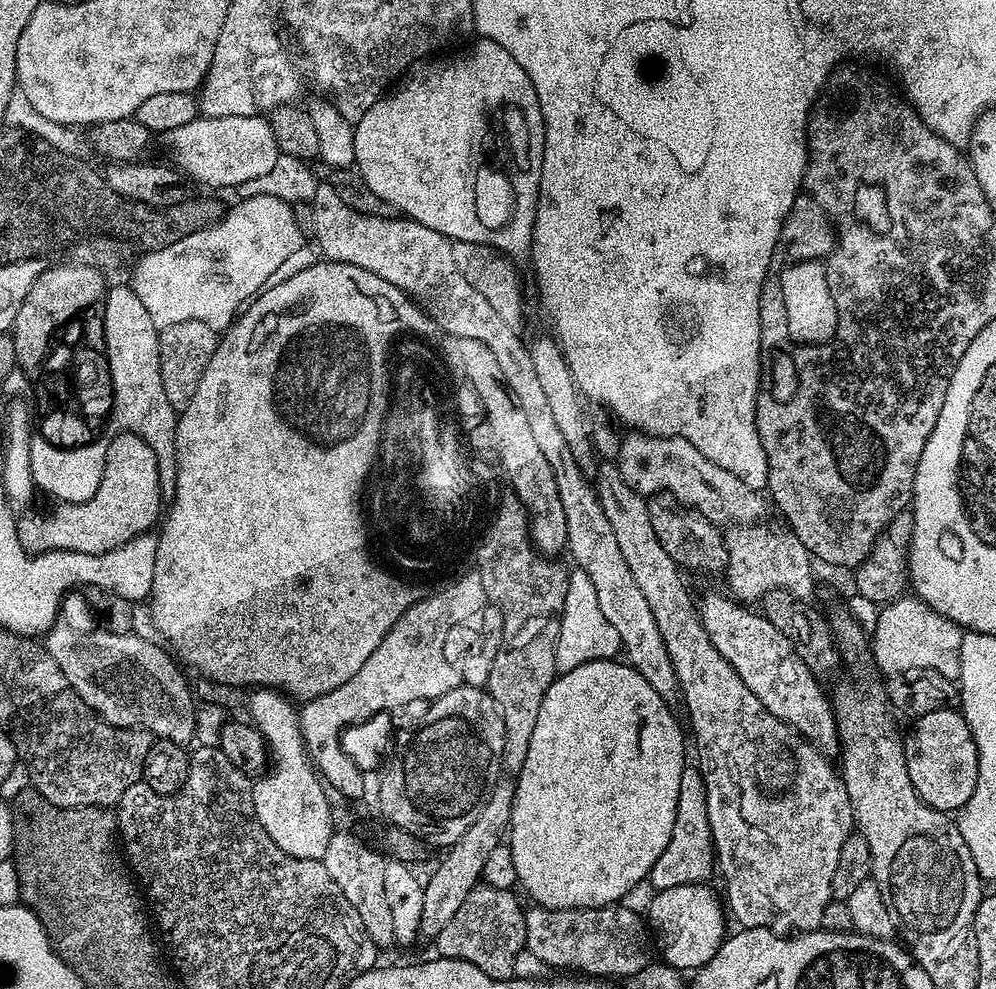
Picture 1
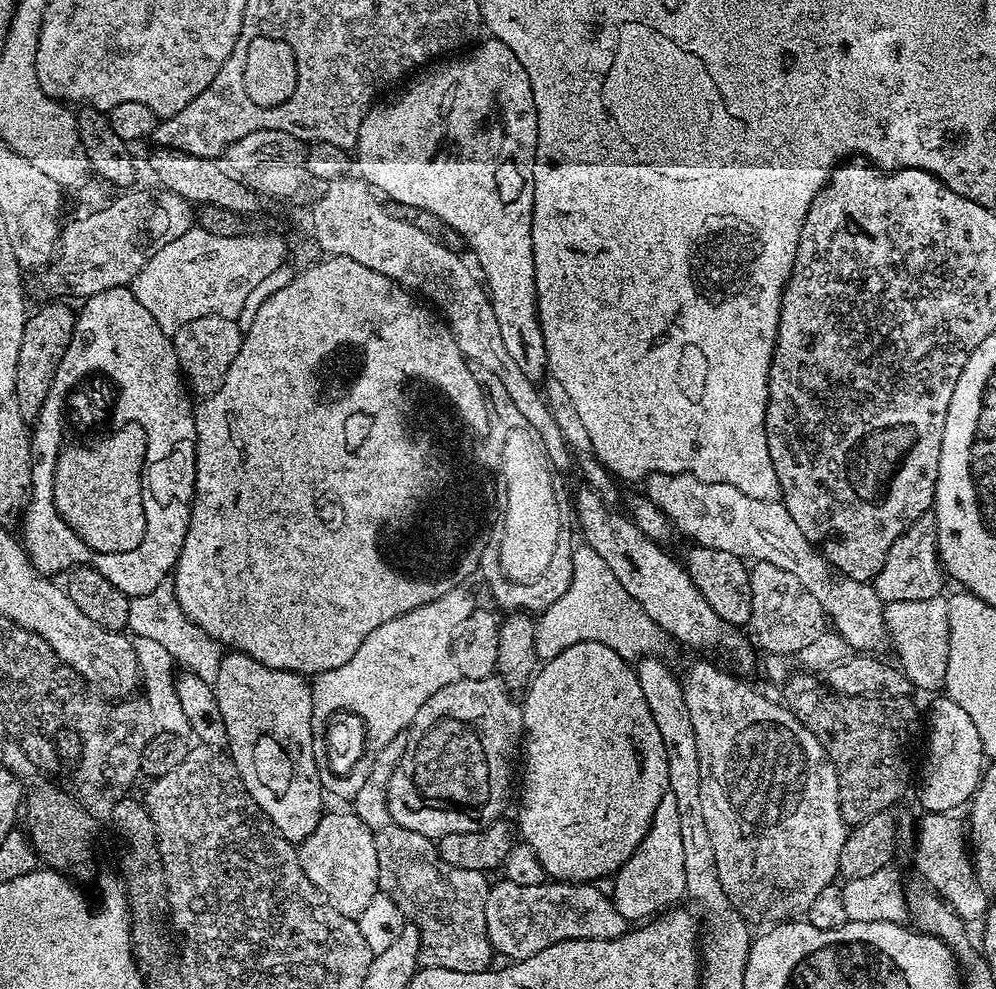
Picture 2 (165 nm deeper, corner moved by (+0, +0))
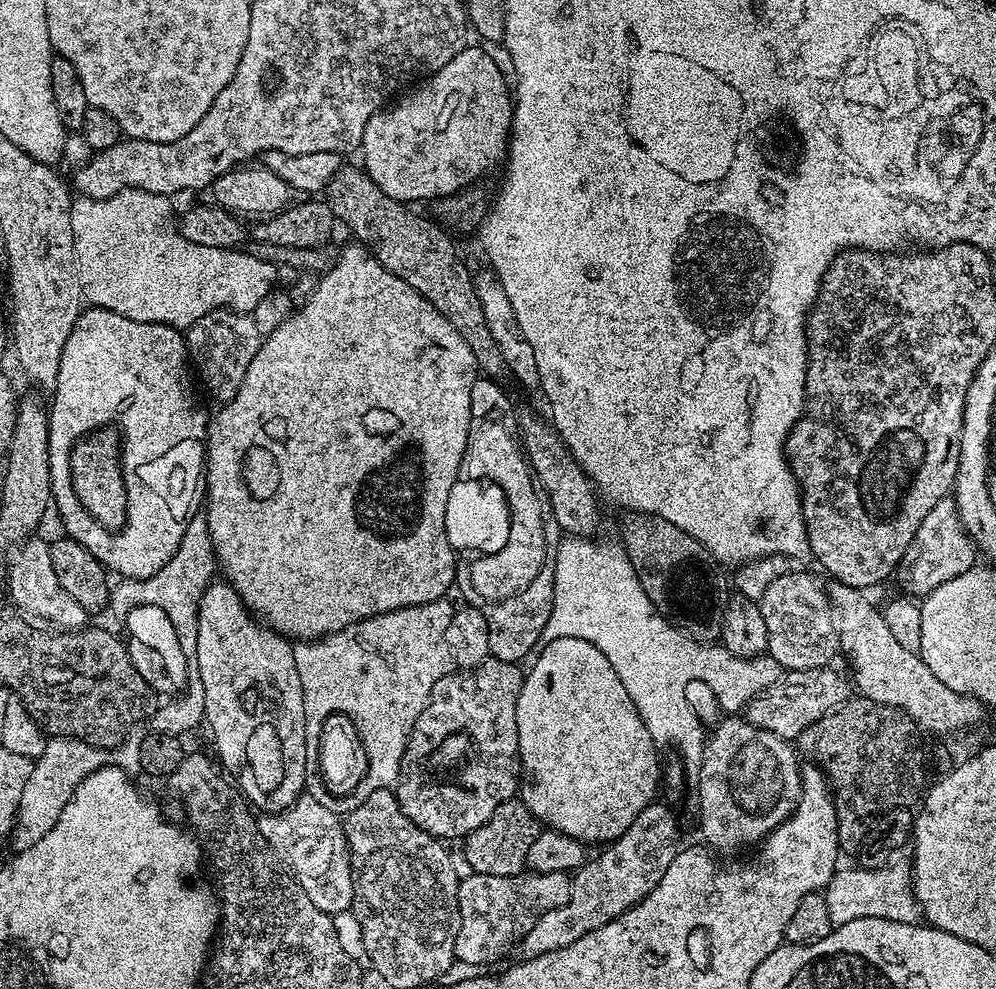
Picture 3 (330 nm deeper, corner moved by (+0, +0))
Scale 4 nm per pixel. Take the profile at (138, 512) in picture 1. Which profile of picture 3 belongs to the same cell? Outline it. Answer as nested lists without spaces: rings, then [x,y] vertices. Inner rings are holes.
[[[105,426],[77,440],[70,458],[74,494],[78,494],[78,502],[82,502],[88,513],[109,530],[123,529],[126,522],[126,482],[120,469],[121,447],[119,431]]]

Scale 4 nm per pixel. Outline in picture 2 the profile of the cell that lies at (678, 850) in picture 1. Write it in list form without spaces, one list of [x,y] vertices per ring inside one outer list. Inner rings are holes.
[[[662,794],[646,838],[642,838],[632,857],[614,873],[612,882],[612,904],[626,922],[647,921],[685,899],[686,870],[682,866],[682,833],[674,794]]]

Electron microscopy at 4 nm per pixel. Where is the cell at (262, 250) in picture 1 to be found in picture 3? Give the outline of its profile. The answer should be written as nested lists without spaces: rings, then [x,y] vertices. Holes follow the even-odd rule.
[[[127,188],[105,200],[82,195],[73,199],[70,230],[74,230],[74,254],[81,297],[93,308],[114,310],[114,314],[134,318],[134,322],[165,324],[181,330],[188,329],[198,318],[208,312],[217,312],[219,308],[250,314],[277,283],[278,268],[271,259],[251,256],[245,250],[198,246],[182,238],[179,231],[167,232],[167,222],[152,212],[128,212],[124,220],[118,221],[112,228],[112,208],[160,208],[163,204],[166,204],[165,197],[137,188]]]

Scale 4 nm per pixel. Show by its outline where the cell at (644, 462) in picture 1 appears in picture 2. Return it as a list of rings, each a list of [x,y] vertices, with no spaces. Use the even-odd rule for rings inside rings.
[[[654,472],[647,477],[647,484],[648,500],[658,510],[665,512],[668,519],[672,521],[675,531],[689,536],[693,545],[714,550],[726,550],[726,554],[734,554],[739,560],[745,562],[765,560],[794,574],[794,578],[798,578],[798,582],[802,582],[804,589],[810,594],[814,594],[814,598],[818,598],[818,606],[822,606],[831,627],[851,646],[853,653],[880,654],[883,648],[889,647],[890,641],[884,621],[885,603],[878,598],[875,587],[871,583],[863,584],[857,580],[837,579],[828,561],[817,552],[815,546],[806,538],[806,534],[802,534],[802,530],[798,530],[794,518],[790,518],[790,510],[786,510],[786,506],[780,500],[750,498],[750,494],[742,494],[742,490],[734,490],[734,486],[729,484],[702,482],[698,478],[687,476],[684,472],[677,476],[671,476],[665,472]]]

